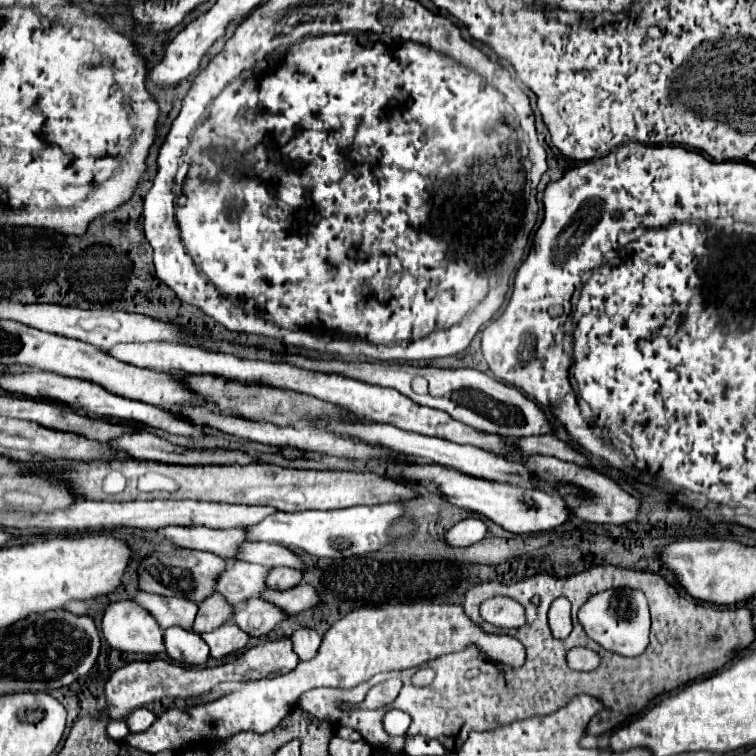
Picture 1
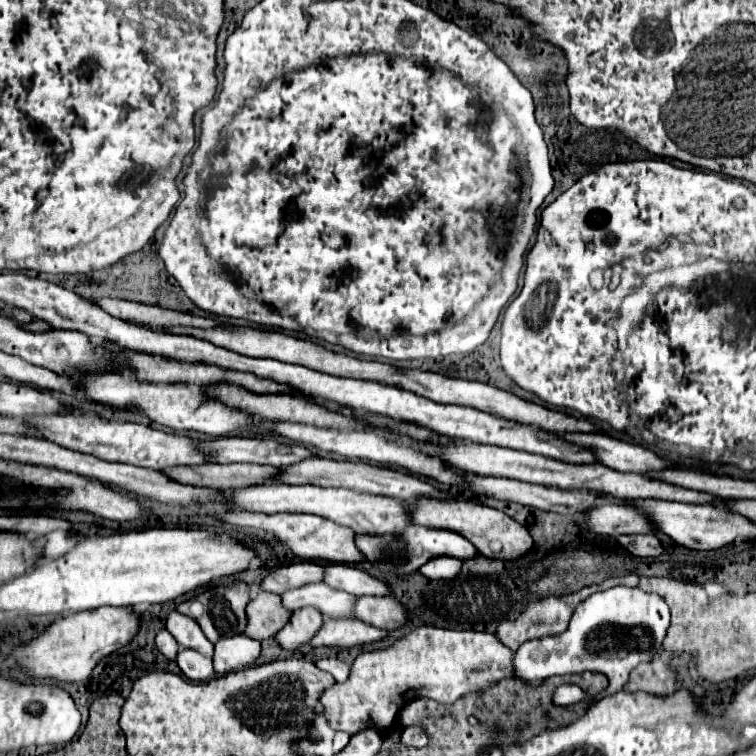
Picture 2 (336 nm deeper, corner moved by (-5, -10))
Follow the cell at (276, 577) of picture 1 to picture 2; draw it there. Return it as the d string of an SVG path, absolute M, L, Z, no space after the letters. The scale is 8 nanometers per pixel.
M301 608L293 612L291 620L283 626L283 630L277 632L275 640L281 648L295 652L317 634L321 624L323 624L321 612L317 612L315 608Z

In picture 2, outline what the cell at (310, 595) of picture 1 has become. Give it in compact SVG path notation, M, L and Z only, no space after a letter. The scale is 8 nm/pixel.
M359 596L355 604L355 618L383 630L397 630L405 626L409 614L393 596Z

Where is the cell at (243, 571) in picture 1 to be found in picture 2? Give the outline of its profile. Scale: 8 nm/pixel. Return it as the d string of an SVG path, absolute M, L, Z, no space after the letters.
M307 584L303 588L285 592L283 606L289 610L313 606L325 618L353 618L353 608L357 596L341 592L337 588L329 588L327 584Z

